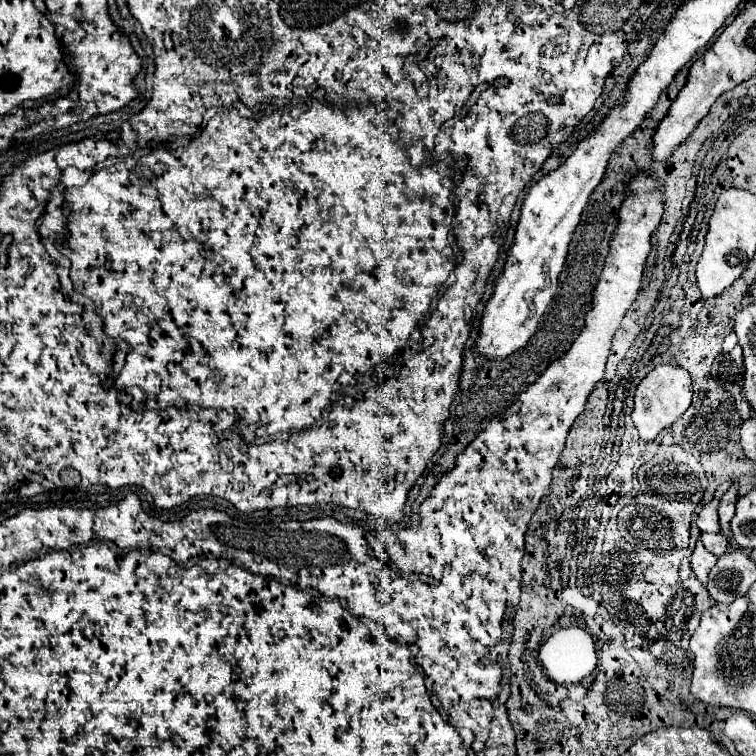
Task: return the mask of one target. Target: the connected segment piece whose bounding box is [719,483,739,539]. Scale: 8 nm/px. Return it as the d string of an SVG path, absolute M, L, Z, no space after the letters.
M733 483L727 493L721 497L721 507L719 507L719 533L723 533L723 537L731 539L731 529L729 529L729 523L735 515L735 501L737 501L737 483Z

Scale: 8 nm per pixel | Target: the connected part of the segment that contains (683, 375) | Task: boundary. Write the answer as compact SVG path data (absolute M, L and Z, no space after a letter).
M657 365L639 385L635 391L635 407L633 407L633 423L641 435L641 439L653 441L659 431L665 427L671 427L679 415L691 405L691 377L683 367L671 367L671 365Z

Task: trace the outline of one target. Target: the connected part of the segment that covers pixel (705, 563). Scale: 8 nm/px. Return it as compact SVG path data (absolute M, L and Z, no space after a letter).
M697 541L697 547L695 547L693 557L691 557L691 569L693 569L695 577L697 577L703 585L707 585L707 575L709 575L709 571L715 567L715 563L717 563L717 557L715 557L713 553L709 553L709 551L703 547L701 541Z

